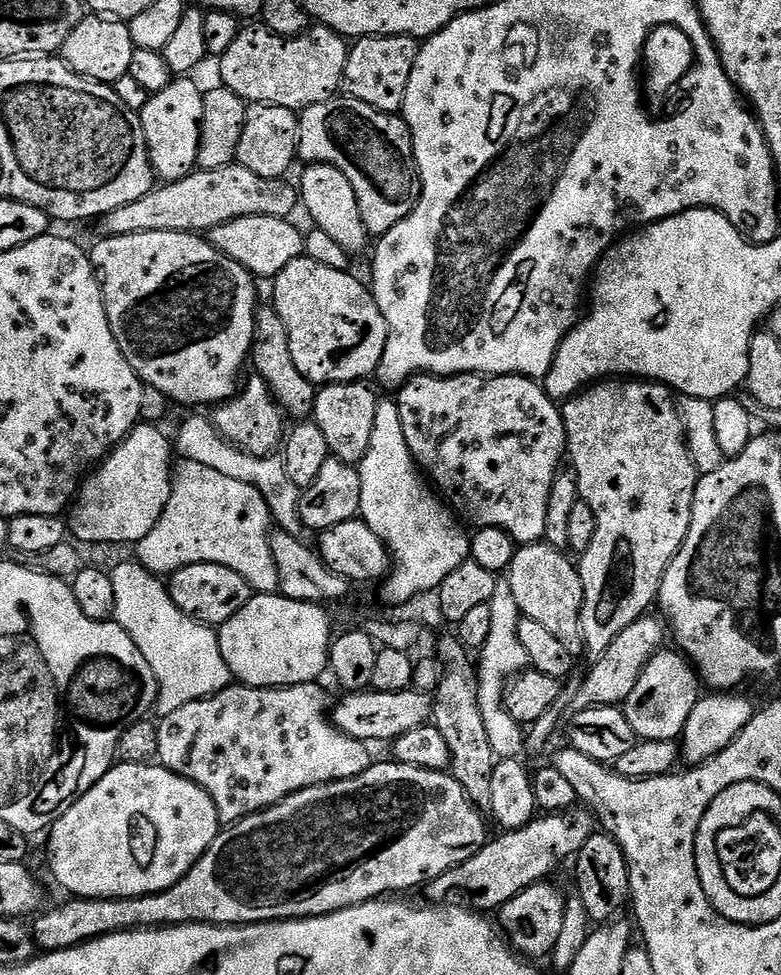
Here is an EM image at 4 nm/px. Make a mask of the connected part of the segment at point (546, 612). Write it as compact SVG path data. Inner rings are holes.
M547 542L539 544L526 544L517 547L514 558L510 562L506 579L510 591L514 593L514 602L518 602L518 610L525 620L539 622L544 629L570 654L576 658L584 652L584 639L582 638L582 578L579 567L567 560L561 549L553 548Z

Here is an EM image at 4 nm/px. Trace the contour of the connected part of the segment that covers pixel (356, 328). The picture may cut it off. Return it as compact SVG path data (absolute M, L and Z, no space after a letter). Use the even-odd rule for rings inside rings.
M301 258L274 277L271 303L286 322L290 355L311 384L351 384L377 371L386 350L388 327L369 285L351 271L330 270L322 262Z

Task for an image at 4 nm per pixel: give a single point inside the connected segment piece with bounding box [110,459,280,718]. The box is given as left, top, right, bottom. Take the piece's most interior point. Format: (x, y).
(210, 518)

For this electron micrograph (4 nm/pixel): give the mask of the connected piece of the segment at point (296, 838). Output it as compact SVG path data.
M373 762L367 770L362 774L358 774L354 778L342 778L341 780L335 780L334 782L326 782L325 784L319 784L318 786L303 788L294 794L290 794L286 798L282 798L274 806L264 808L261 812L251 812L249 816L244 816L236 824L227 825L227 827L216 835L214 842L210 842L210 850L206 850L206 854L202 854L202 858L198 858L198 862L195 866L193 866L181 880L174 882L174 886L170 886L166 890L155 892L154 894L146 894L145 896L135 896L134 898L118 898L117 900L86 900L83 898L72 898L69 899L69 904L64 904L61 908L52 908L49 912L47 912L47 910L41 911L30 924L32 940L41 953L57 952L58 950L66 950L67 948L73 948L79 944L85 944L88 940L96 940L99 936L108 936L111 932L134 932L142 928L166 928L173 924L227 924L229 926L235 926L237 924L269 924L272 920L304 920L307 916L325 916L326 914L337 912L343 908L353 908L354 906L365 904L371 900L379 900L387 897L389 894L408 894L404 892L410 891L411 888L421 887L420 889L423 889L425 886L431 884L433 880L437 880L437 878L442 874L446 874L451 870L451 868L457 868L462 862L466 862L466 858L470 858L474 854L478 854L478 850L482 850L482 846L487 844L490 839L490 831L488 832L487 826L484 825L484 820L486 820L485 813L481 812L475 804L472 804L468 800L466 790L462 790L460 783L458 783L457 780L455 780L447 771L435 772L434 770L426 770L425 768L419 768L418 766L406 766L405 764L398 764L395 762L389 762L389 764Z

